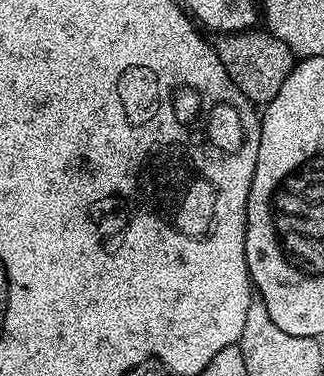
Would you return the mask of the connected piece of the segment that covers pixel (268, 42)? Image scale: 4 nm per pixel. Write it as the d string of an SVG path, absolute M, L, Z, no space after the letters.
M247 31L245 33L224 33L213 42L218 52L220 63L224 63L224 71L236 83L236 87L255 106L265 107L269 101L276 99L276 91L284 87L284 79L296 64L296 55L280 39L276 39L269 31Z

